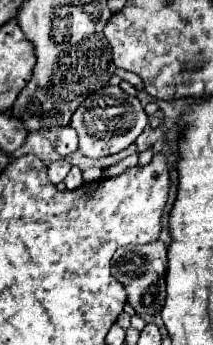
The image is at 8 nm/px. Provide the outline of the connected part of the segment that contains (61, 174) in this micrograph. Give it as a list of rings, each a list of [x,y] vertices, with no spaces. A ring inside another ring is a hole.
[[[60,159],[60,161],[54,161],[52,165],[48,165],[48,177],[50,177],[50,181],[56,185],[56,183],[60,183],[60,181],[64,181],[66,179],[66,175],[70,173],[70,163],[66,161],[66,159]]]

